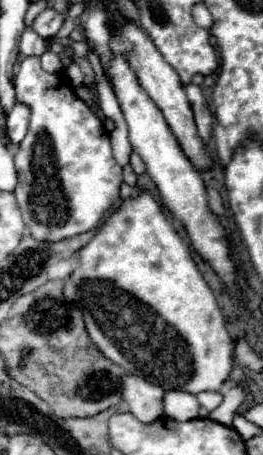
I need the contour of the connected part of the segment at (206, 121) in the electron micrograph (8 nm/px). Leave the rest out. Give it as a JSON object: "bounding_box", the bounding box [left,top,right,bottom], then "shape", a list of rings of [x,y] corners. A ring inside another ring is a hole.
{"bounding_box":[185,84,213,142],"shape":[[[187,84],[185,92],[187,92],[187,98],[189,98],[189,102],[193,106],[193,112],[195,112],[195,122],[197,122],[199,136],[207,142],[209,134],[211,134],[211,126],[213,126],[213,114],[209,110],[209,104],[207,104],[207,100],[205,100],[199,86]]]}

